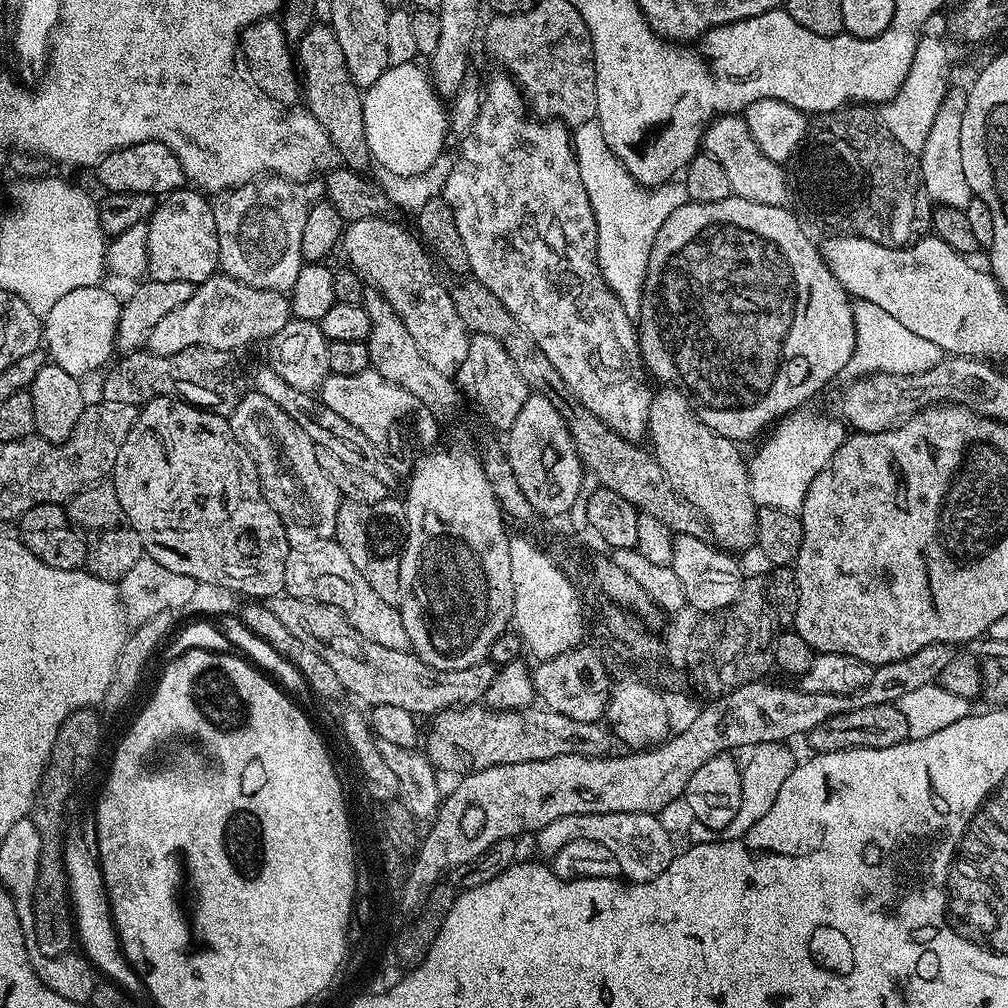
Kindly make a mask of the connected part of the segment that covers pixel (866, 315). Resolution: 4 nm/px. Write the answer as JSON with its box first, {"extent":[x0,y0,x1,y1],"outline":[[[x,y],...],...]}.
{"extent":[847,300,938,374],"outline":[[[856,300],[852,306],[856,341],[854,354],[850,358],[847,371],[852,374],[867,374],[870,372],[893,372],[894,374],[921,372],[929,364],[936,363],[938,350],[934,342],[916,344],[916,334],[907,326],[902,326],[898,318],[890,318],[886,310],[874,306],[874,302]]]}

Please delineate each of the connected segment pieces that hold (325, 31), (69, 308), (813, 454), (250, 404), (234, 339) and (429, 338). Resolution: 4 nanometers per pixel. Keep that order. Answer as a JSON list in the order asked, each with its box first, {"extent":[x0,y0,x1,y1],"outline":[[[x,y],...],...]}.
[{"extent":[298,23,370,170],"outline":[[[313,23],[299,40],[298,72],[302,77],[302,100],[307,111],[320,123],[322,130],[330,134],[341,161],[353,170],[364,170],[370,164],[368,143],[364,137],[364,97],[350,78],[342,46],[338,46],[338,38],[327,23]]]},{"extent":[42,284,121,378],"outline":[[[100,284],[81,286],[76,290],[71,290],[70,294],[63,295],[51,307],[50,312],[42,318],[42,344],[45,349],[48,347],[47,355],[50,357],[51,363],[62,366],[62,370],[66,370],[66,374],[77,378],[84,378],[87,372],[96,372],[100,367],[103,369],[113,359],[112,352],[117,351],[116,331],[120,321],[121,307],[121,297],[118,298],[114,293],[107,292]]]},{"extent":[747,410,846,512],"outline":[[[797,410],[781,419],[771,429],[772,437],[757,450],[756,457],[747,461],[752,501],[761,508],[788,512],[788,506],[784,504],[794,504],[794,496],[802,494],[802,476],[812,476],[814,466],[821,464],[822,458],[828,457],[831,448],[844,442],[846,428],[839,419],[836,421],[828,416],[807,416],[806,413]]]},{"extent":[230,390,342,548],"outline":[[[255,390],[245,391],[230,417],[232,432],[252,456],[260,475],[264,496],[273,510],[280,515],[286,538],[292,548],[305,548],[320,544],[336,535],[336,519],[342,503],[340,491],[334,482],[318,466],[315,442],[286,414],[286,410],[274,406],[266,394]]]},{"extent":[147,274,293,354],"outline":[[[217,274],[195,285],[190,298],[178,310],[170,310],[148,335],[147,351],[154,354],[178,354],[187,348],[213,348],[235,353],[255,340],[272,339],[288,320],[293,319],[289,297],[274,290],[258,290],[234,278]]]},{"extent":[342,216,469,378],"outline":[[[371,216],[351,221],[344,230],[342,252],[344,248],[345,254],[348,255],[347,263],[355,268],[371,287],[381,292],[386,302],[390,302],[390,306],[394,306],[398,318],[406,322],[406,330],[410,330],[410,338],[414,338],[414,342],[418,342],[418,350],[426,354],[426,362],[430,362],[430,366],[434,366],[438,374],[449,378],[455,377],[455,372],[461,371],[466,362],[469,330],[462,322],[462,318],[458,318],[458,310],[454,310],[451,291],[446,284],[444,288],[443,282],[436,277],[436,272],[432,269],[433,257],[426,251],[419,235],[412,230],[407,232],[402,225],[388,219]]]}]

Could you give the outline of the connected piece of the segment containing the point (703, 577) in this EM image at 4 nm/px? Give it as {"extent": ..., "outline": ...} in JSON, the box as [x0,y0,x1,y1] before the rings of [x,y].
{"extent":[670,534,742,614],"outline":[[[690,534],[673,535],[672,542],[674,550],[670,567],[674,574],[678,574],[678,582],[682,582],[689,609],[697,608],[700,614],[718,611],[738,598],[742,575],[735,555],[705,538],[690,538]]]}

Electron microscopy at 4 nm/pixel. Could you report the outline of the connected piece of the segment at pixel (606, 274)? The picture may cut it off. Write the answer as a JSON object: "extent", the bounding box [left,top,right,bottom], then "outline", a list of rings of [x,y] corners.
{"extent":[572,119,689,317],"outline":[[[596,119],[575,125],[572,149],[576,152],[578,174],[596,219],[596,264],[610,291],[622,302],[626,314],[639,317],[640,299],[656,232],[662,230],[662,222],[666,222],[678,206],[689,203],[688,192],[680,182],[655,186],[637,184],[610,146],[606,146],[602,126]]]}

